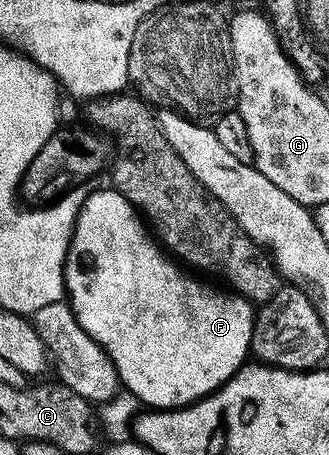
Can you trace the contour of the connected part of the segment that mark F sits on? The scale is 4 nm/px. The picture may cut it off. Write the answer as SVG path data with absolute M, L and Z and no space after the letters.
M112 188L86 193L85 202L77 211L77 223L73 226L73 235L69 241L69 251L65 257L65 293L67 303L73 310L75 320L78 321L87 335L91 336L95 344L99 345L109 355L117 374L120 385L128 393L137 397L142 407L154 410L175 410L178 406L187 406L206 398L208 394L219 389L223 383L233 377L242 366L246 365L250 357L251 336L253 335L253 320L255 317L254 303L248 302L239 294L226 292L224 289L212 290L209 286L200 286L193 278L184 274L186 271L158 243L154 235L147 229L146 223L133 205L118 191Z

